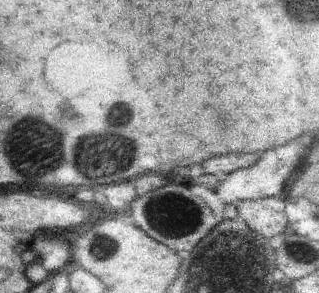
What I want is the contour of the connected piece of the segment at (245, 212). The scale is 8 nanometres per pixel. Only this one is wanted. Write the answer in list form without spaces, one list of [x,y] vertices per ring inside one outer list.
[[[264,198],[256,202],[240,202],[238,216],[258,234],[272,238],[286,230],[286,212],[280,198]]]

